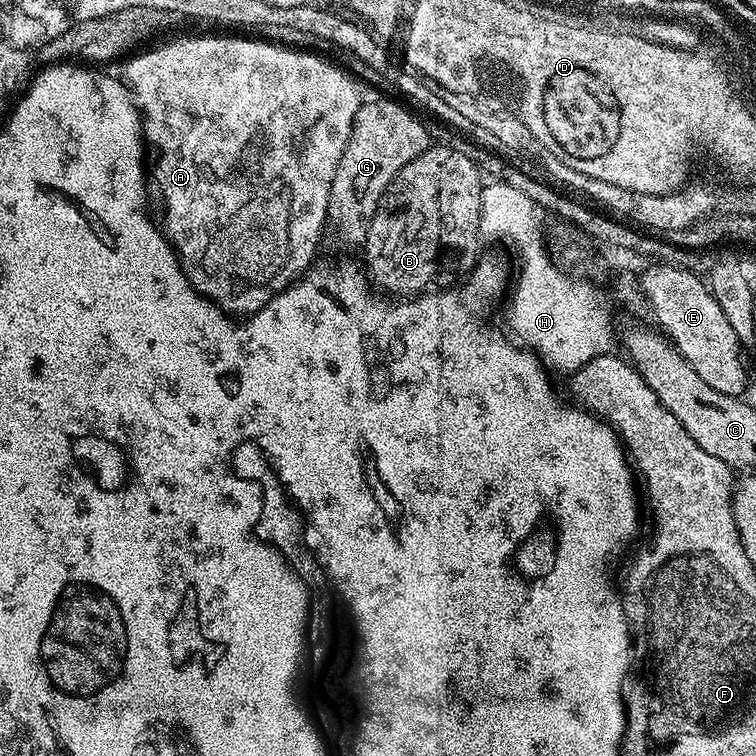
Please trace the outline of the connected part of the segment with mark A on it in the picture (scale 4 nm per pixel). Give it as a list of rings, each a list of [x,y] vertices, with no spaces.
[[[180,36],[177,40],[168,40],[165,44],[160,44],[157,48],[152,48],[149,52],[137,51],[131,57],[132,61],[124,68],[122,79],[128,86],[128,91],[132,93],[132,99],[135,100],[137,108],[140,110],[142,123],[144,126],[144,139],[147,147],[156,151],[156,161],[151,161],[150,164],[150,184],[158,195],[164,199],[164,224],[162,220],[162,231],[168,237],[168,242],[172,249],[176,251],[176,256],[180,259],[186,278],[192,283],[193,288],[200,293],[201,296],[207,296],[209,300],[219,304],[220,309],[231,314],[236,318],[247,318],[252,313],[259,310],[262,306],[266,306],[273,300],[275,296],[288,287],[293,280],[301,277],[313,263],[312,258],[316,254],[316,247],[320,244],[320,235],[324,232],[324,226],[329,223],[328,216],[328,199],[331,194],[331,183],[334,182],[335,170],[342,159],[343,151],[346,150],[347,140],[350,138],[352,123],[354,122],[355,114],[359,110],[362,103],[362,95],[356,89],[357,81],[340,64],[331,60],[323,60],[312,50],[297,50],[293,47],[285,47],[283,44],[271,43],[264,38],[258,40],[243,40],[240,36]]]

